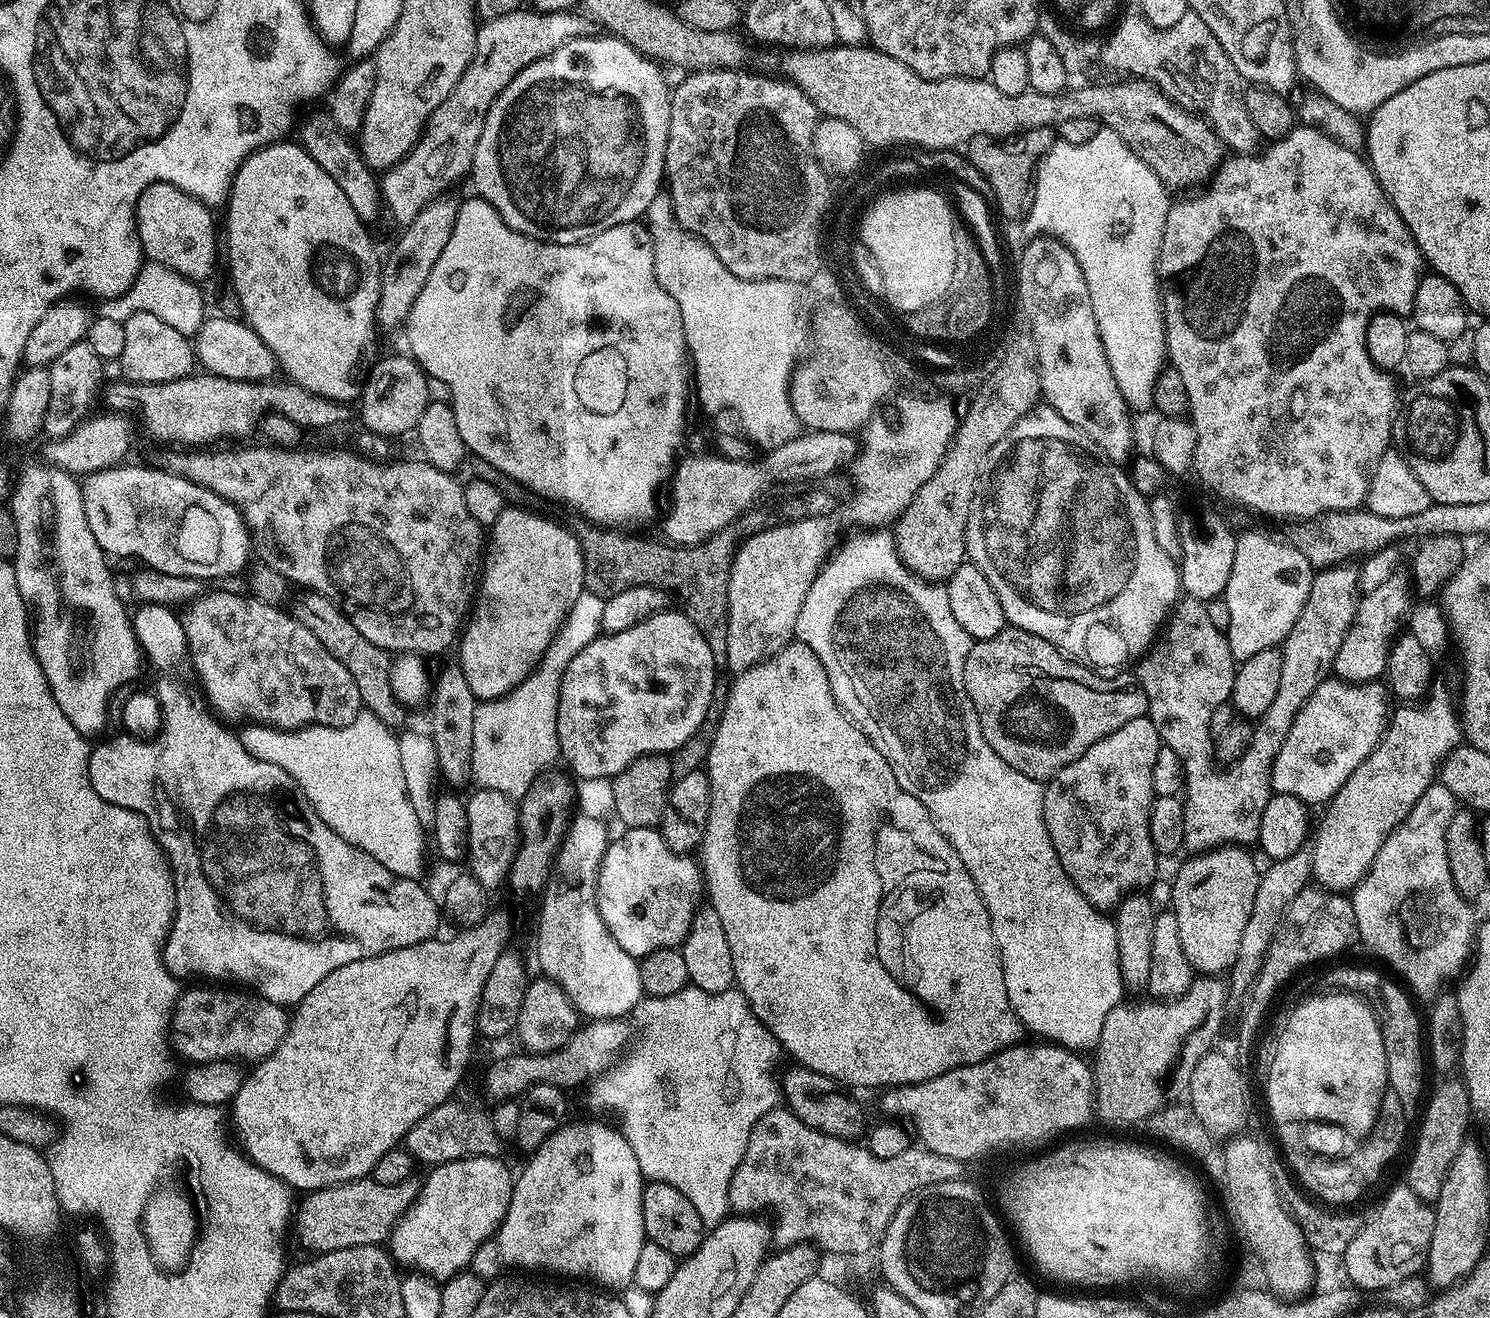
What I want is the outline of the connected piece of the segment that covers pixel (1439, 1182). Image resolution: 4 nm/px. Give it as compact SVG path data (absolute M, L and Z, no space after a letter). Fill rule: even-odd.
M1459 1079L1448 1080L1436 1088L1432 1097L1426 1100L1423 1109L1424 1121L1420 1124L1420 1137L1416 1140L1416 1149L1412 1152L1412 1161L1408 1164L1406 1183L1418 1198L1434 1202L1442 1194L1442 1186L1450 1166L1454 1162L1458 1150L1466 1143L1464 1136L1468 1132L1468 1123L1474 1117L1472 1100L1468 1089ZM1457 1080L1457 1081L1456 1081ZM1429 1099L1429 1100L1428 1100ZM1428 1104L1428 1109L1427 1108Z

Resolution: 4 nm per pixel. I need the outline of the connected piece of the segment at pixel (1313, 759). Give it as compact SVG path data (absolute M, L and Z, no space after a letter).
M1322 681L1306 706L1298 710L1294 726L1278 750L1272 767L1273 793L1290 794L1309 806L1327 805L1383 738L1390 723L1388 700L1389 689L1380 682Z

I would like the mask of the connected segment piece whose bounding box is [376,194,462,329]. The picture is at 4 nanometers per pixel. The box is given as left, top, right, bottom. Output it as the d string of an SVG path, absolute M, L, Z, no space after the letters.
M441 194L434 197L421 212L403 229L396 249L383 261L380 274L380 301L376 307L376 318L381 329L396 328L405 323L418 298L422 294L422 286L426 286L426 278L430 278L430 270L434 270L434 262L450 242L450 234L454 230L456 215L462 203L461 197Z

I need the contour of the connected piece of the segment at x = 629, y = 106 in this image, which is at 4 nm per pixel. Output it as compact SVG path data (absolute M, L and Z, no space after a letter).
M604 34L601 40L597 38L581 38L566 42L554 54L526 66L498 94L498 98L490 106L484 119L482 134L478 138L476 152L472 156L470 181L476 187L475 195L486 201L502 217L505 224L514 232L530 236L533 240L542 240L550 244L579 244L593 236L602 234L602 230L610 230L610 226L630 224L639 221L647 213L650 202L662 191L662 181L665 179L664 159L666 158L666 142L670 130L670 84L664 81L657 65L643 53L631 48L627 42L611 34Z

